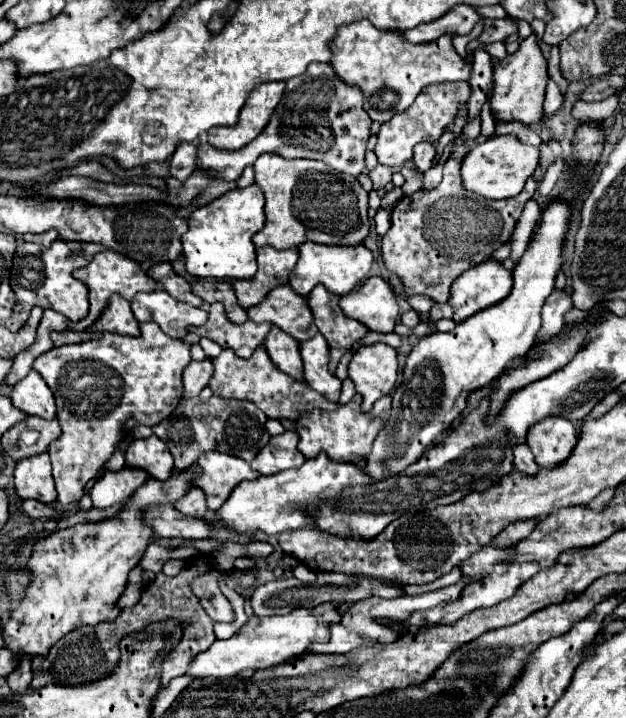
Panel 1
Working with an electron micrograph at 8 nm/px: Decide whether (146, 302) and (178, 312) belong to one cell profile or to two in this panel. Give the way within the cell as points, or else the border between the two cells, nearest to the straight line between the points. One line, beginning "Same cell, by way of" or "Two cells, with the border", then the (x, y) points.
Same cell, by way of (163, 308)

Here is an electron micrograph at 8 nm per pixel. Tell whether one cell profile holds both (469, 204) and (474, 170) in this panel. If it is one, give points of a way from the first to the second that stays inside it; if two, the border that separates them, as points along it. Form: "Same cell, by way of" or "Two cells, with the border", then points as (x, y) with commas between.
Two cells, with the border (471, 150), (461, 164), (462, 184), (465, 190), (481, 196), (483, 200)

